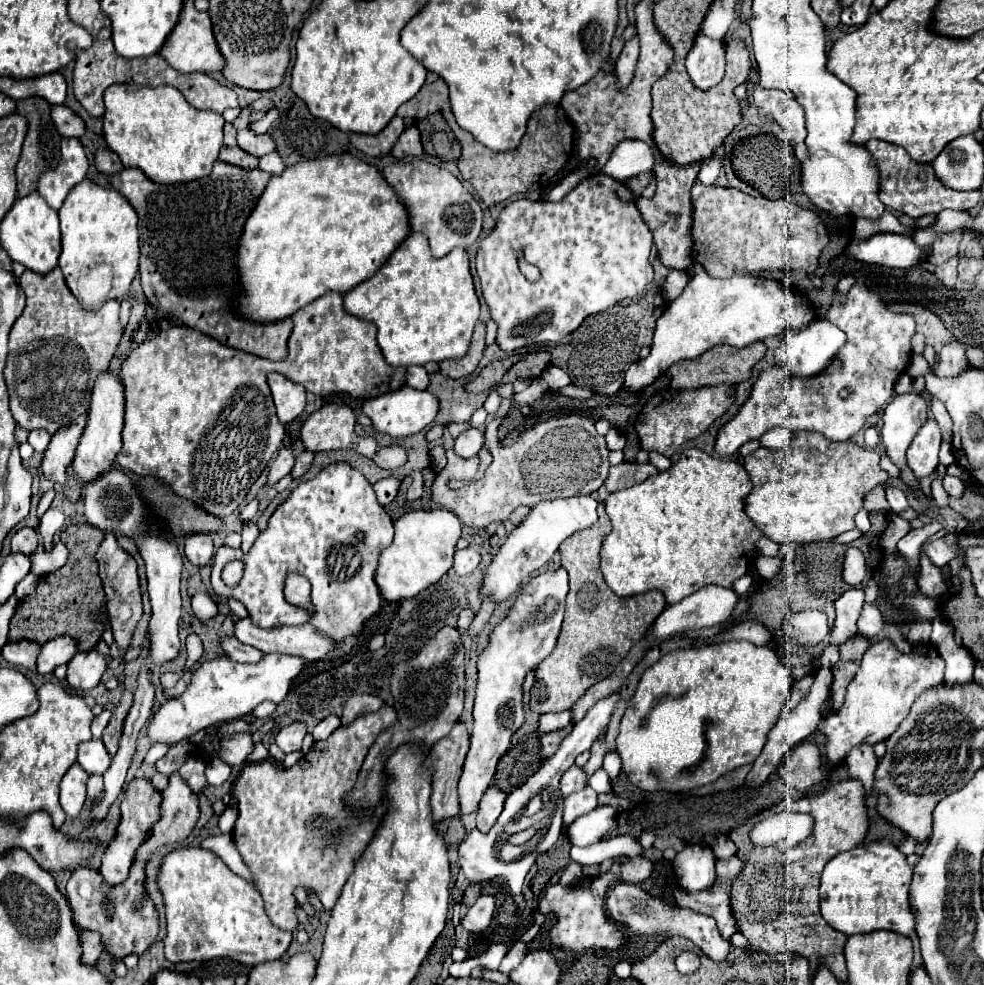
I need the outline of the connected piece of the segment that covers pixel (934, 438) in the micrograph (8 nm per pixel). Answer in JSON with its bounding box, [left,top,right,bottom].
[906,418,940,478]

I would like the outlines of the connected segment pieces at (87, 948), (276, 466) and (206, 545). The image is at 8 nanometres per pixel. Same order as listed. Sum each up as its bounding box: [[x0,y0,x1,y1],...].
[[80,930,104,966],[266,448,294,486],[184,534,214,566]]

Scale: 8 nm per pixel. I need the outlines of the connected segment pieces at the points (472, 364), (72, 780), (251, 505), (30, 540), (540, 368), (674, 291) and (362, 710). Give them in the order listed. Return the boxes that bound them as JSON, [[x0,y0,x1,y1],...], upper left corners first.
[[440,320,486,378],[60,764,86,818],[238,500,258,524],[12,528,38,556],[504,352,550,382],[664,270,688,302],[342,694,382,724]]

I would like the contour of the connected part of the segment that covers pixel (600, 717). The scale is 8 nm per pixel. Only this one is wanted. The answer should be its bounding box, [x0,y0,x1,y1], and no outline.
[458,694,618,890]

